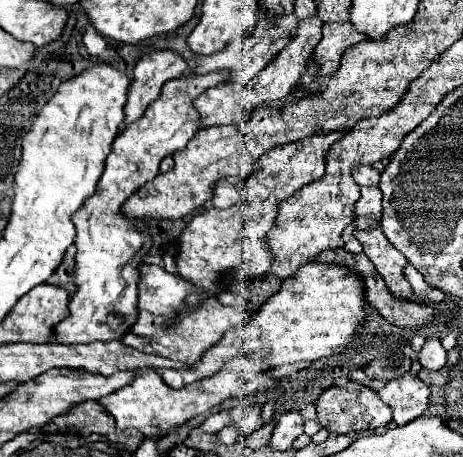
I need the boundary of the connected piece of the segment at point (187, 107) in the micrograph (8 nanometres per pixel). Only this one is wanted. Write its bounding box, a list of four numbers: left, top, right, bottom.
[55,72,231,344]

